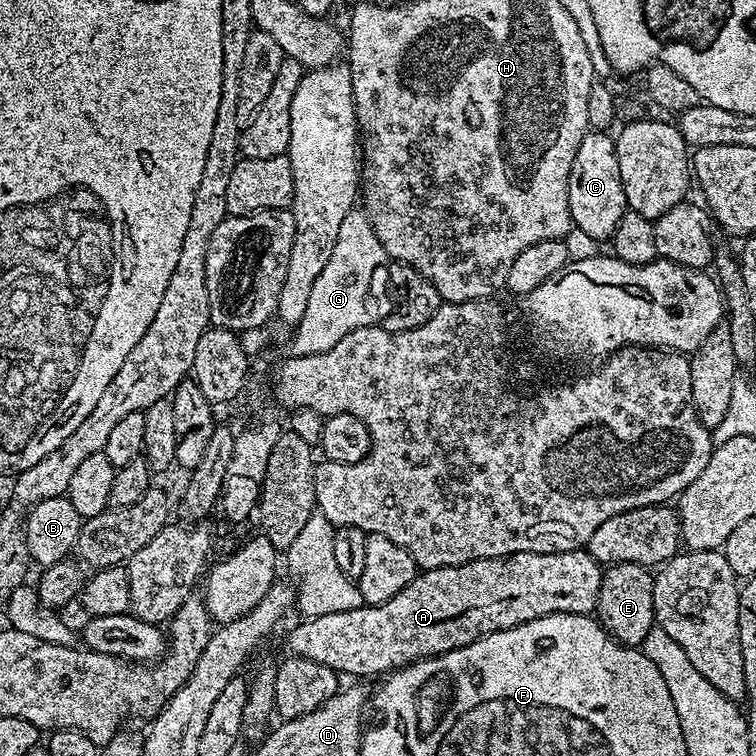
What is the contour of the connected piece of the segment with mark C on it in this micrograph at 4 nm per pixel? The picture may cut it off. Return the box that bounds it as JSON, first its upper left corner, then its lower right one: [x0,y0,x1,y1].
[568,130,629,242]

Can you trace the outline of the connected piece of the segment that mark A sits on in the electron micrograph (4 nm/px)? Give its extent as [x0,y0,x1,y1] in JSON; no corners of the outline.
[288,550,602,676]

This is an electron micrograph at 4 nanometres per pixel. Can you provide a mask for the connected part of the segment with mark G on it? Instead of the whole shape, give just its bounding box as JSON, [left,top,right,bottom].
[292,206,386,356]

